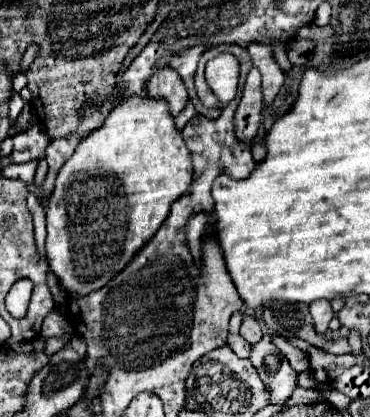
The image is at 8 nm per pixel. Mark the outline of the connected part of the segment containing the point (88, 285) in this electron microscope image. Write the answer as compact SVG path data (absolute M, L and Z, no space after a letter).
M130 97L116 107L106 123L78 145L56 177L56 189L46 205L46 257L58 283L74 295L88 295L104 287L130 259L156 235L170 205L188 189L192 181L192 159L182 135L174 127L174 117L164 99Z

